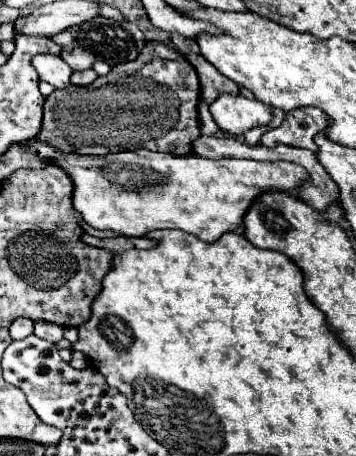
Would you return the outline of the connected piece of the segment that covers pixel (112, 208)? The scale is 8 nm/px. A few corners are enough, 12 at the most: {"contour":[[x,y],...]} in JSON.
{"contour":[[137,149],[49,157],[95,229],[217,241],[263,191],[297,195],[287,161]]}

